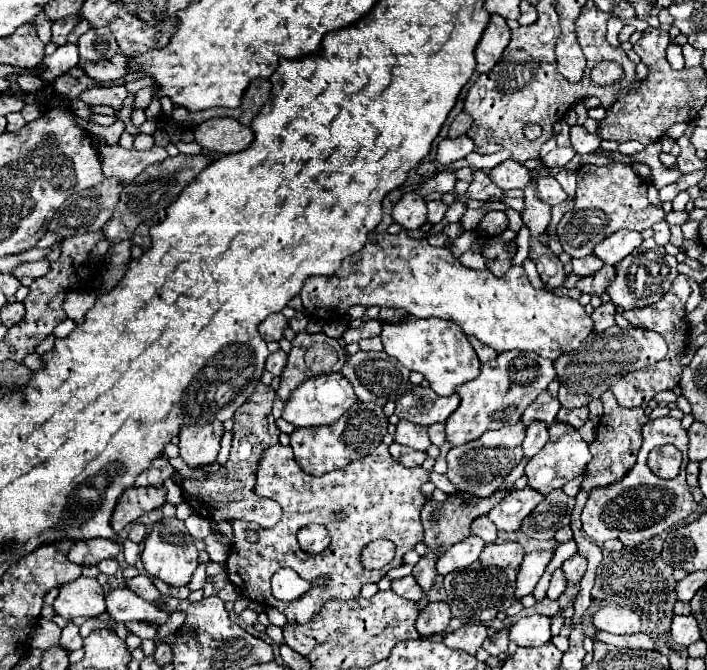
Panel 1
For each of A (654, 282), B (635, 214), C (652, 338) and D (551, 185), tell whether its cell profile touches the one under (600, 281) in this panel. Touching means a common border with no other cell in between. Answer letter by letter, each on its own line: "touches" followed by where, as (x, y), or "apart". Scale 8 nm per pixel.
A: touches (612, 279)
B: apart
C: apart
D: apart

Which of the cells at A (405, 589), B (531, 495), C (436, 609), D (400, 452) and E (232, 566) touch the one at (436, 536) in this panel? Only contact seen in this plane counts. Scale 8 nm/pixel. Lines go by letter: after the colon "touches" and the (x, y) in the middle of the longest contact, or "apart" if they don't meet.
A: apart
B: touches (499, 502)
C: apart
D: apart
E: touches (421, 520)

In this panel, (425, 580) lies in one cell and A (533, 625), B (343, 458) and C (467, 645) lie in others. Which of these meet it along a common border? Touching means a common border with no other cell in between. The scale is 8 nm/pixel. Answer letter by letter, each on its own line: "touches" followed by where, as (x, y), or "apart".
A: apart
B: apart
C: apart

